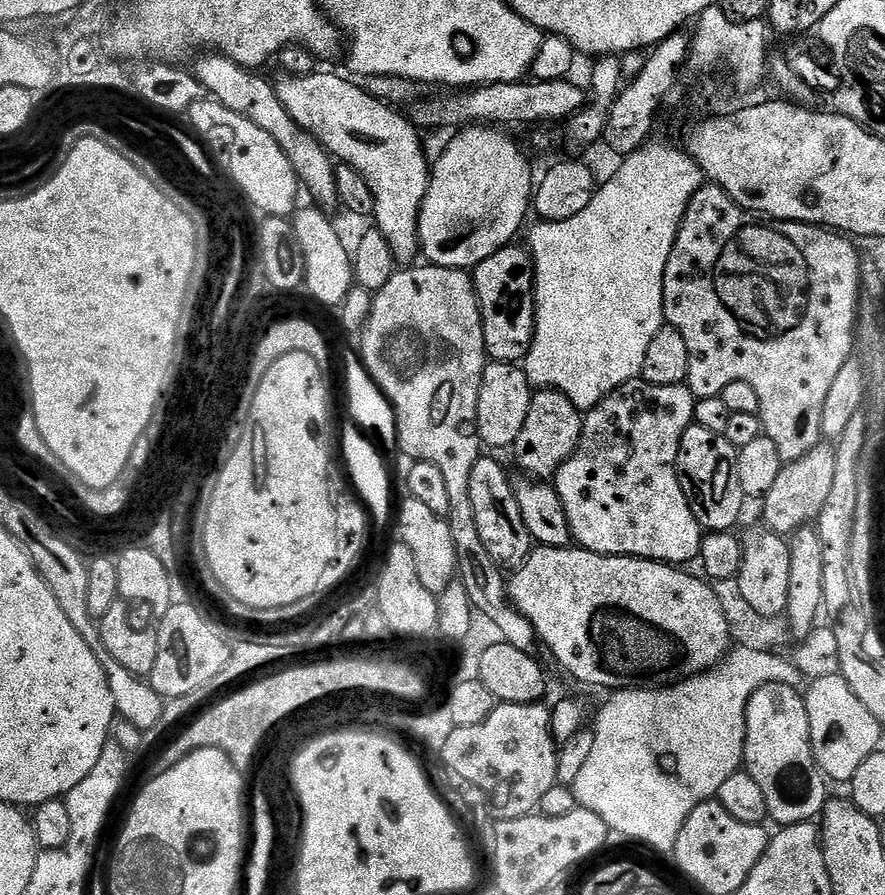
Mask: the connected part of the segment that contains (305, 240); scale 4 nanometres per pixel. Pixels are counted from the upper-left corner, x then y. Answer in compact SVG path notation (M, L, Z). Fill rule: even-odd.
M320 206L312 208L301 207L291 217L292 229L298 238L298 246L304 255L306 274L303 287L320 304L332 310L339 309L340 303L350 294L354 277L352 275L352 254L349 245L344 245L338 229L332 225L332 220L327 216L325 209Z

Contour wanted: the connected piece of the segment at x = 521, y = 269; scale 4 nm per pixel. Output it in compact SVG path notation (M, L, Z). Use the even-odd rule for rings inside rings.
M509 246L498 250L486 262L474 270L476 297L480 303L480 317L484 320L484 351L492 360L501 360L507 364L523 361L530 350L536 325L536 299L532 291L536 289L536 275L532 269L532 253L527 247Z

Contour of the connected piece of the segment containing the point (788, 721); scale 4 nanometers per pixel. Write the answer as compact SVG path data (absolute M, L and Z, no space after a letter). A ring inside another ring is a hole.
M769 682L763 684L758 690L754 690L754 694L750 698L750 702L746 706L746 742L744 743L744 763L743 771L750 774L750 778L754 778L754 782L758 782L758 786L762 790L762 794L766 794L766 806L768 807L768 815L771 823L776 823L776 826L787 826L790 824L806 824L815 821L817 817L824 811L824 805L830 799L828 793L829 785L826 783L826 777L816 764L814 758L814 750L812 749L812 739L810 738L810 718L806 718L806 706L804 705L803 695L798 691L795 692L793 685L788 682Z

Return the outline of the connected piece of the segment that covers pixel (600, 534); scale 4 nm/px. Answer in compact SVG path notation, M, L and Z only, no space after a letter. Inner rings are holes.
M637 378L620 388L615 388L605 400L598 402L598 406L587 409L582 426L582 438L572 457L560 467L554 477L556 493L566 510L566 522L570 522L572 539L579 547L603 556L636 556L640 560L659 560L661 564L673 566L687 565L687 560L695 561L699 557L702 529L698 518L694 518L694 510L690 510L690 502L686 502L686 494L682 494L682 486L678 482L676 473L678 446L682 442L682 434L686 434L686 430L696 419L696 402L697 399L689 390L687 383L654 386L647 384L642 378Z

